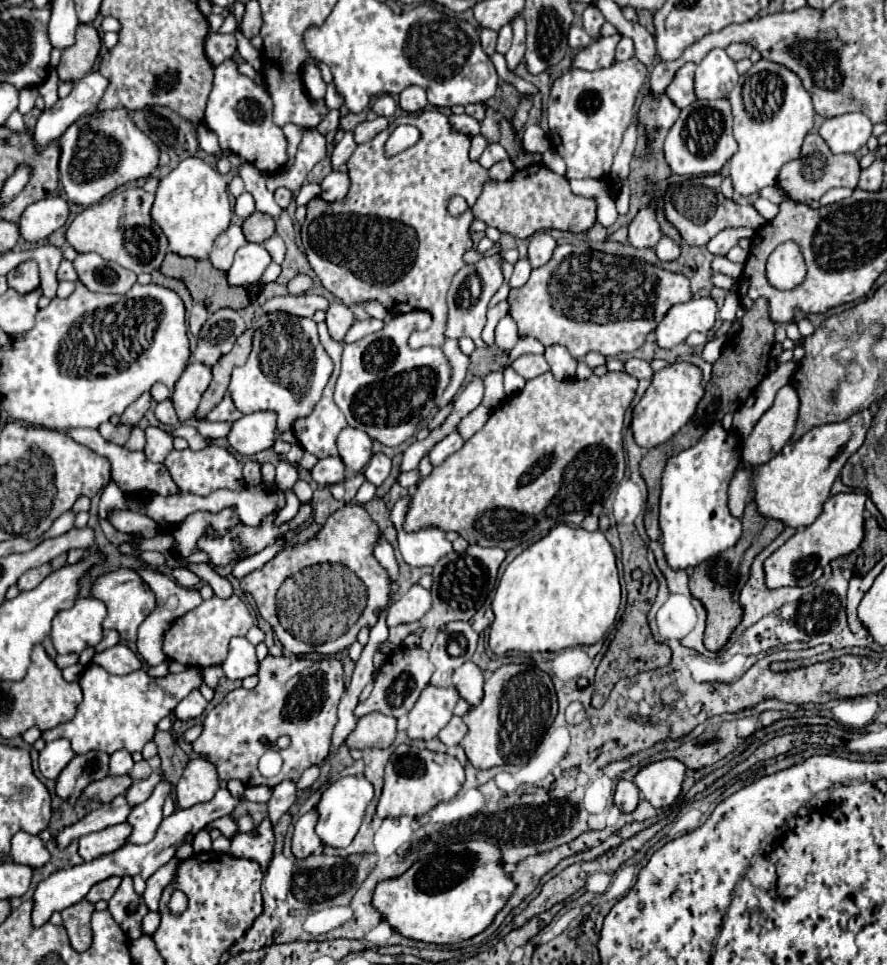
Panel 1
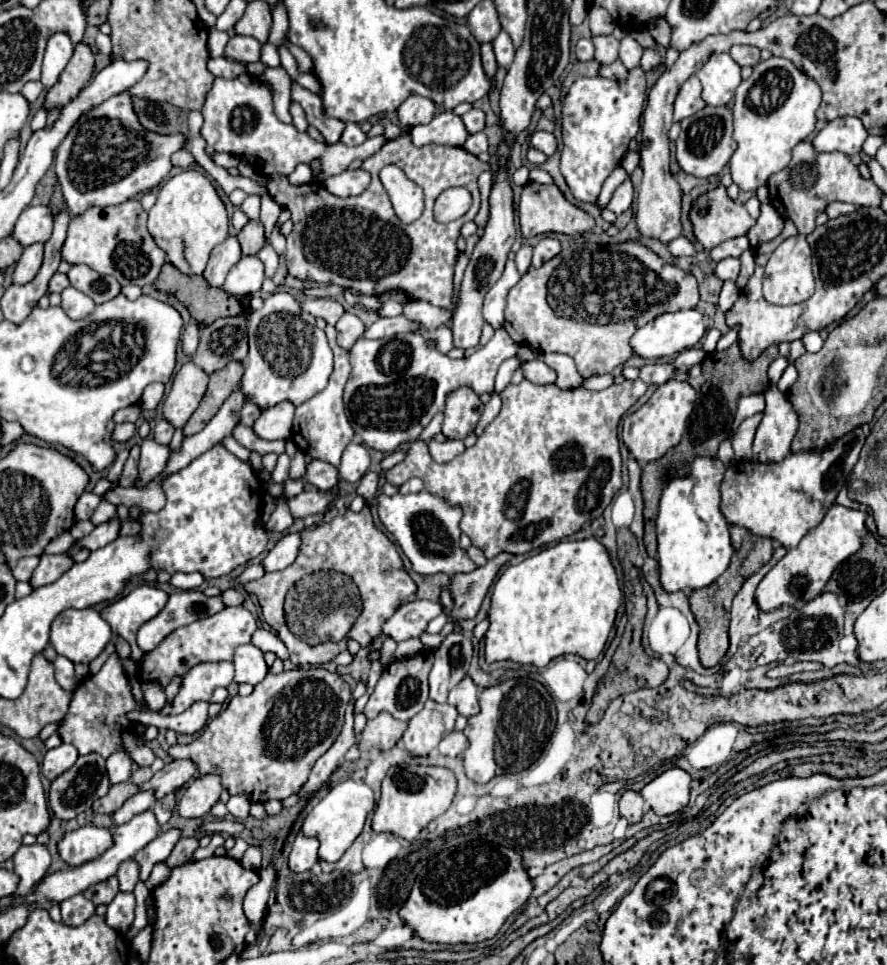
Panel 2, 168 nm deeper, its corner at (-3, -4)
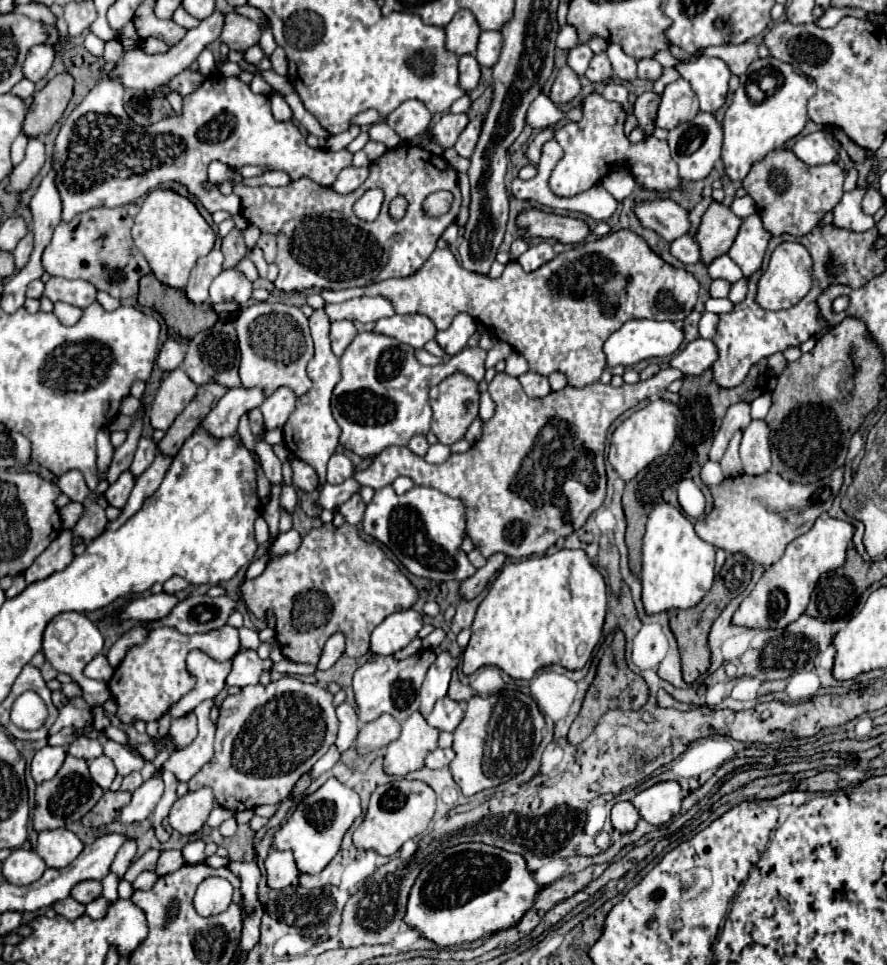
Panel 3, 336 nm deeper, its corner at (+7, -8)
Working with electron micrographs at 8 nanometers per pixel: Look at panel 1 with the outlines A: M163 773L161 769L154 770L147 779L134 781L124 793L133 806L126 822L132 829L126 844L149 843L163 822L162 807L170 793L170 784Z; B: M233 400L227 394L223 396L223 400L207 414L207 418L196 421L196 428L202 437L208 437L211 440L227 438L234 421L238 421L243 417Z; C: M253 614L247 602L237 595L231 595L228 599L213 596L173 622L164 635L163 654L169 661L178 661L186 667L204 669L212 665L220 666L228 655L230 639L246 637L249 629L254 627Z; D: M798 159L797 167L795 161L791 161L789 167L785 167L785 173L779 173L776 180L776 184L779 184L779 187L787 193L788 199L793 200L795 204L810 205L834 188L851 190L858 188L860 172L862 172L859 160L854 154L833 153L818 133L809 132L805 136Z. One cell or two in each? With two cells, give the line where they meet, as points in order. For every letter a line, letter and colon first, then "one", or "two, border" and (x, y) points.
A: two, border (163, 780), (154, 787), (147, 798), (133, 806)
B: two, border (205, 419), (213, 421), (225, 420), (232, 423)
C: one
D: one

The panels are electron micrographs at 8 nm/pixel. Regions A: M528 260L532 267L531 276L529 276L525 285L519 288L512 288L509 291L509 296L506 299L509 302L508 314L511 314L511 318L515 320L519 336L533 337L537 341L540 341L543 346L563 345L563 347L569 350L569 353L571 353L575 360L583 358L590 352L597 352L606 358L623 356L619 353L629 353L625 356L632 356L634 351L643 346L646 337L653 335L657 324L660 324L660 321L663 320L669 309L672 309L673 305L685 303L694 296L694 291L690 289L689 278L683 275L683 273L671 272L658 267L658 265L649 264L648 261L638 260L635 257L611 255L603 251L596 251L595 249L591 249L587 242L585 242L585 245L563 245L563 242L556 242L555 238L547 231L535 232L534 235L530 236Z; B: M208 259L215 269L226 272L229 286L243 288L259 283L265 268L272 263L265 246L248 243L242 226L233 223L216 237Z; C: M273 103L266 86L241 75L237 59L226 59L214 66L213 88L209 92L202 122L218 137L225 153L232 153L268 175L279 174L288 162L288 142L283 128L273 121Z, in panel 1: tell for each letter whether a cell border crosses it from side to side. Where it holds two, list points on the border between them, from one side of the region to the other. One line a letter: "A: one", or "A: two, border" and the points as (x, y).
A: two, border (559, 243), (554, 247), (552, 254), (543, 264), (532, 268)
B: two, border (247, 241), (234, 253), (232, 263), (226, 272)
C: one

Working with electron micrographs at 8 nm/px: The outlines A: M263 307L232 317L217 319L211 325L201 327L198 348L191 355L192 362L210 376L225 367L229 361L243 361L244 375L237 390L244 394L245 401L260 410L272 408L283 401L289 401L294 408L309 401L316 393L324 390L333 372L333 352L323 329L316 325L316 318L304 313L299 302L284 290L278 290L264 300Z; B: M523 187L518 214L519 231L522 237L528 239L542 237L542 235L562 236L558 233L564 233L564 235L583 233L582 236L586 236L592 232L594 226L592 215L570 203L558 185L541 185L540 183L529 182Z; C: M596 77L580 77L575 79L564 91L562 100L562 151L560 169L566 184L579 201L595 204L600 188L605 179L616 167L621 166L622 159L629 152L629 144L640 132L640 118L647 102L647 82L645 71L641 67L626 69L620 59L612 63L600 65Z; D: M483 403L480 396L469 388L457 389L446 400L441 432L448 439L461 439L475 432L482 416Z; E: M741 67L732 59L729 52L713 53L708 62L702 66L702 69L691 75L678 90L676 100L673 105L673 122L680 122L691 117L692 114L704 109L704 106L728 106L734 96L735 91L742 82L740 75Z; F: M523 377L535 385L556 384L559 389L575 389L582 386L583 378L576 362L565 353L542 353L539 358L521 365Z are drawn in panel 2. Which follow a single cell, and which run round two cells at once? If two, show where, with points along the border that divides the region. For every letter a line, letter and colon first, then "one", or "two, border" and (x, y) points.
A: two, border (248, 313), (246, 316), (248, 351), (243, 361)
B: one
C: two, border (628, 70), (623, 79), (598, 76)
D: one
E: two, border (695, 75), (700, 83), (701, 98), (706, 104)
F: two, border (538, 359), (545, 362), (555, 372), (555, 383)

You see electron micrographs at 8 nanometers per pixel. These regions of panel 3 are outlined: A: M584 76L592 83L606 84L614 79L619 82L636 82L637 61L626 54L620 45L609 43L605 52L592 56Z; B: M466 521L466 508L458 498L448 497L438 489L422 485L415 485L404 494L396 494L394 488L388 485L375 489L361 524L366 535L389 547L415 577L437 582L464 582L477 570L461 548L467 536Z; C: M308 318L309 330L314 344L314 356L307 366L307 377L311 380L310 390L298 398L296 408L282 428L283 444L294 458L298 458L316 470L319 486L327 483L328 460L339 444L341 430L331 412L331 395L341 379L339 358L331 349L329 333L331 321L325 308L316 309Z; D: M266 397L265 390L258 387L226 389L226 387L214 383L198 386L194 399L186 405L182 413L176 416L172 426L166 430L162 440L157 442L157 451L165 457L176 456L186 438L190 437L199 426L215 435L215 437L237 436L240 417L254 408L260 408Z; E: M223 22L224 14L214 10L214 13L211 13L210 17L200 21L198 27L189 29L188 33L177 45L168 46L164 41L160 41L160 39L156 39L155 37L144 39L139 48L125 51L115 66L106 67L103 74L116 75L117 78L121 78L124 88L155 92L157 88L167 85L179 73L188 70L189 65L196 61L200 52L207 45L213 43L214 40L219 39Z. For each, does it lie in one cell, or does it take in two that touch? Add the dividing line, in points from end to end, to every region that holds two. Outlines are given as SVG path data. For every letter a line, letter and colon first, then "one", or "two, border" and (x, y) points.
A: two, border (605, 52), (611, 65), (615, 78)
B: one
C: one
D: two, border (227, 389), (205, 415), (201, 425)
E: two, border (140, 46), (148, 53), (163, 53), (168, 50), (169, 46)

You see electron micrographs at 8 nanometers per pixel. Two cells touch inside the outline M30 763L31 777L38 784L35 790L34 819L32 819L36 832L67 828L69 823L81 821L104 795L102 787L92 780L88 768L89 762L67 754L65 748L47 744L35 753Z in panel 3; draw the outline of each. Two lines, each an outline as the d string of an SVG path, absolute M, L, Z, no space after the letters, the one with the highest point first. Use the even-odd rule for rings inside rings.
M45 745L31 759L32 779L37 784L53 779L64 764L67 750L60 746Z
M67 754L64 764L56 776L38 784L35 790L34 819L32 819L36 832L67 828L69 823L81 821L98 804L98 800L101 799L105 791L92 780L88 765L89 762L86 759Z

